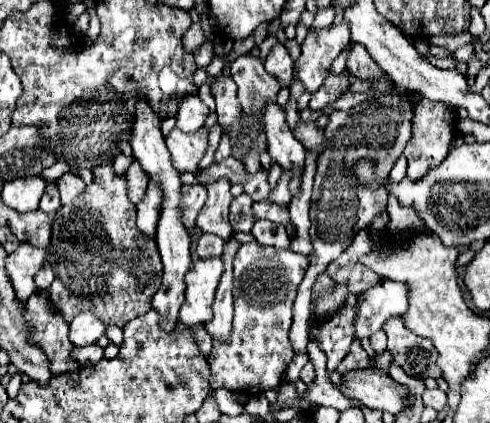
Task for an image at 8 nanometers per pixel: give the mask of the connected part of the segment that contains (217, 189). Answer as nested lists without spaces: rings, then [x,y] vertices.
[[[219,178],[215,182],[209,182],[207,186],[209,198],[203,206],[203,212],[199,214],[197,226],[203,232],[213,232],[217,236],[221,236],[223,240],[229,240],[229,236],[233,234],[233,228],[229,224],[229,204],[231,204],[231,182],[227,178]]]

